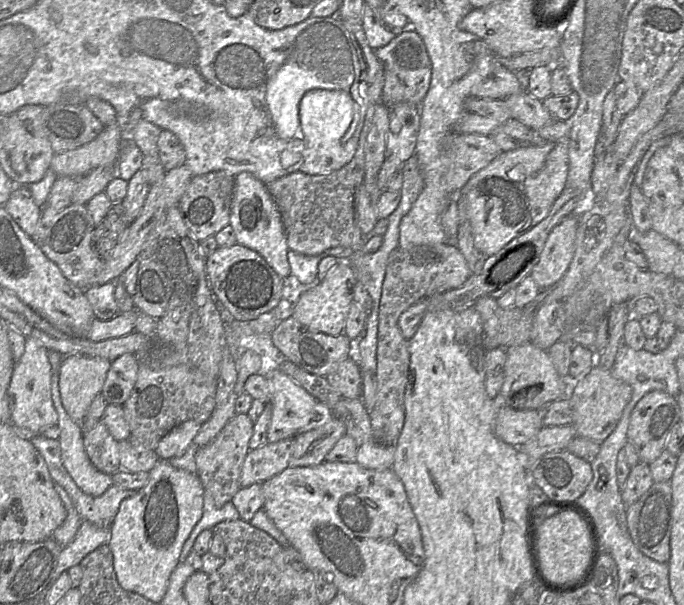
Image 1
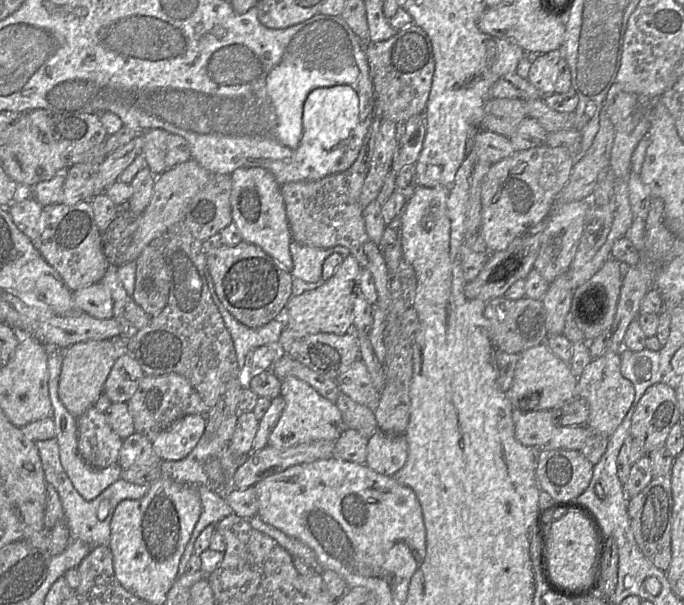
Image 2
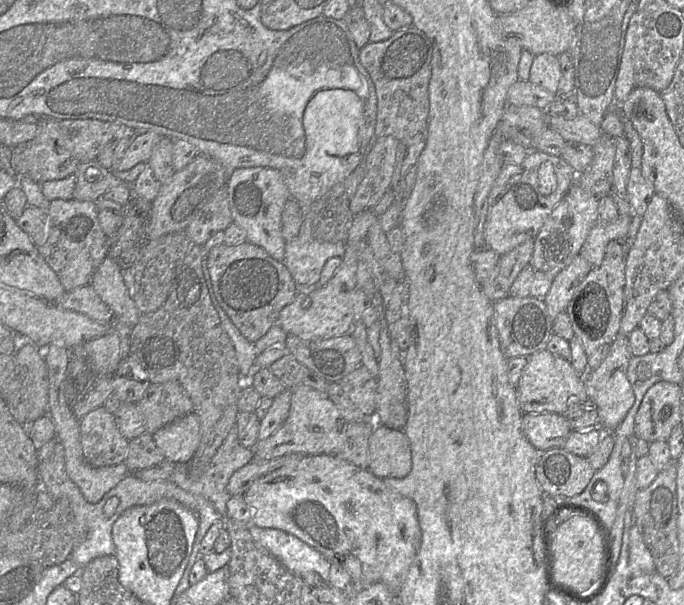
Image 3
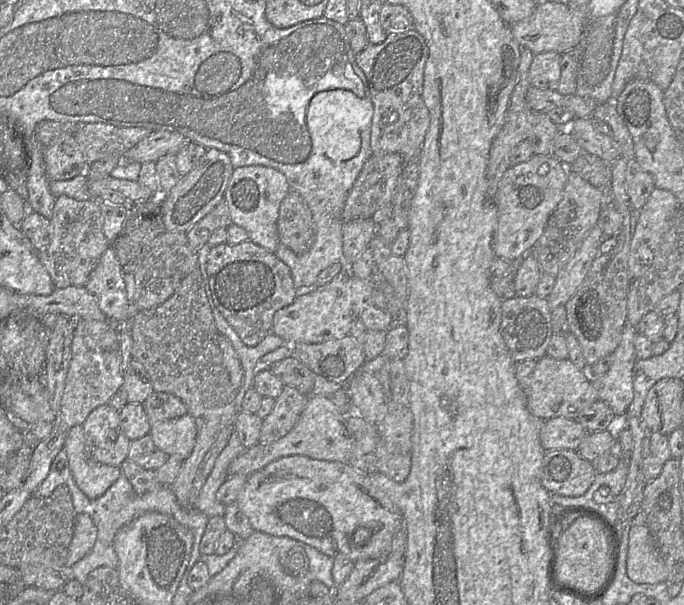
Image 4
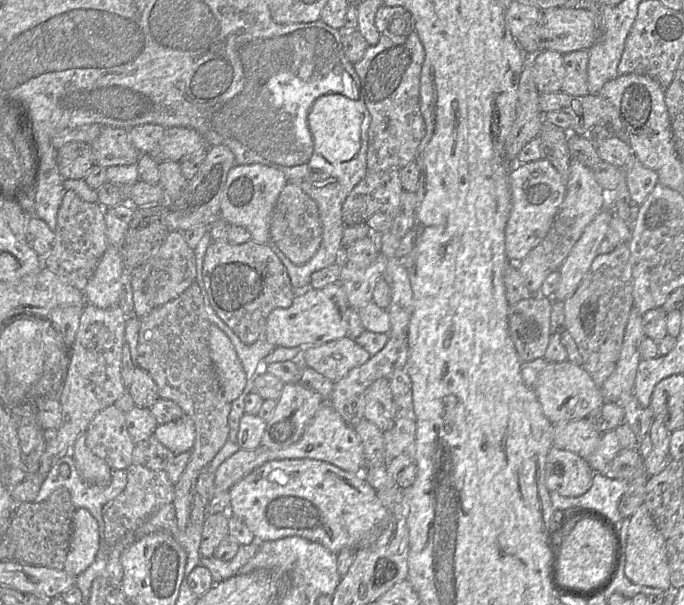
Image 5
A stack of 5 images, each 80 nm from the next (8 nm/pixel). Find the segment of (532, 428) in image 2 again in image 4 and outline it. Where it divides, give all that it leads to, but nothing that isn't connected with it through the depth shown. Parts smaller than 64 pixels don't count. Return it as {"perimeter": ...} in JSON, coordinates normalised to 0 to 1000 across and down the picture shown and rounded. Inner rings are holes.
{"perimeter":[[[813,689],[792,699],[788,724],[797,745],[842,744],[857,716],[842,694]]]}

